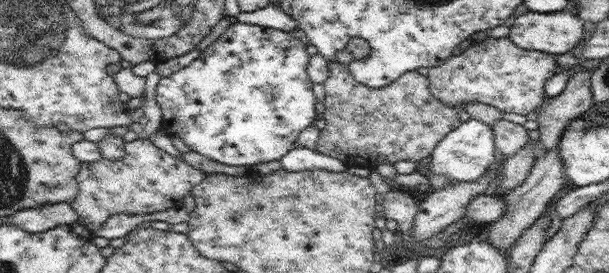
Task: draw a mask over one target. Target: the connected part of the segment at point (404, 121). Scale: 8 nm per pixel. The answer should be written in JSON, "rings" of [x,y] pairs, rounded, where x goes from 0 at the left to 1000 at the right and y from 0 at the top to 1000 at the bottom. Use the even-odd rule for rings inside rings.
{"rings":[[[537,223],[540,282],[530,304],[534,333],[534,407],[524,421],[524,436],[534,443],[534,465],[524,480],[517,553],[560,582],[570,612],[603,612],[612,619],[622,597],[645,604],[649,590],[688,590],[695,575],[704,575],[718,524],[744,473],[757,458],[754,443],[754,399],[741,385],[727,385],[704,341],[704,297],[698,275],[688,275],[685,260],[672,260],[658,275],[652,297],[626,319],[626,326],[606,326],[593,304],[586,304],[573,275],[573,238],[560,238],[553,223]]]}

